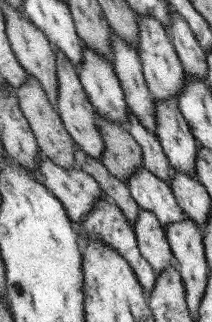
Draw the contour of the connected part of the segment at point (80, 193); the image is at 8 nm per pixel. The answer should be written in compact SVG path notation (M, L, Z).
M40 155L39 173L43 184L66 208L74 223L82 223L98 199L107 199L99 183L83 169L63 168Z

